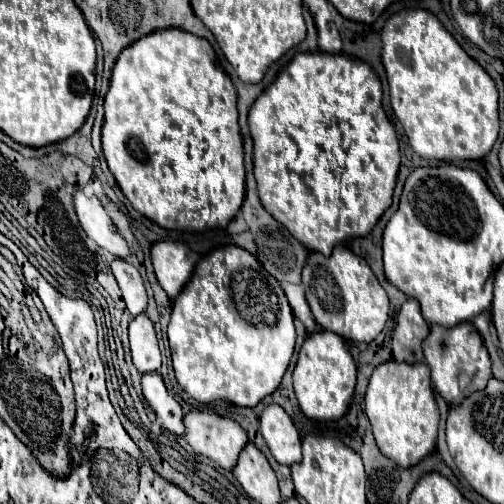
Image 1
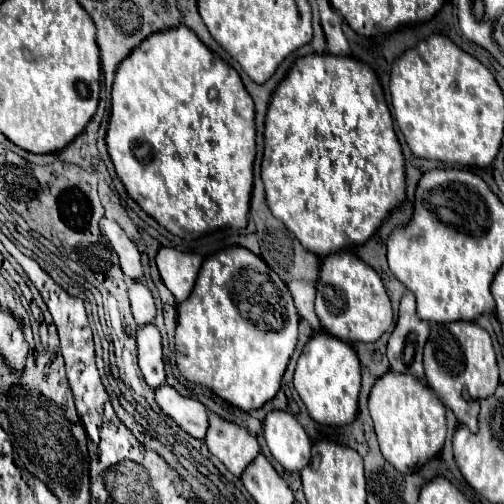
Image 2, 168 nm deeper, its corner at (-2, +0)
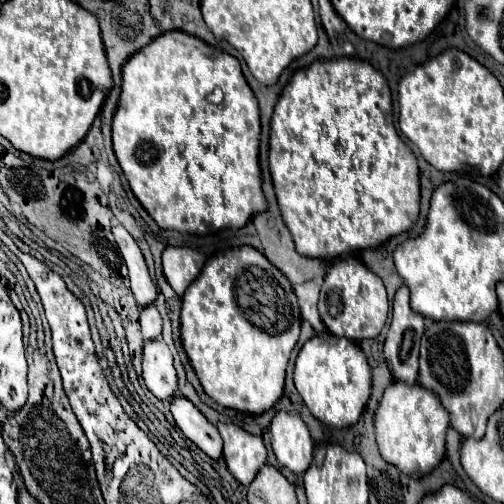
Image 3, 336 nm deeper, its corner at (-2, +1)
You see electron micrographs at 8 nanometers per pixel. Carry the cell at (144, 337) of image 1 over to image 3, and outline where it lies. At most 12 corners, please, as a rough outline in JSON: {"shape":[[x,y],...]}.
{"shape":[[146,341],[142,377],[152,395],[172,401],[178,387],[164,341]]}

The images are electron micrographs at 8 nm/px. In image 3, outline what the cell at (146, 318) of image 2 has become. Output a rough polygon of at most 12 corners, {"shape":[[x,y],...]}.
{"shape":[[154,305],[140,313],[144,341],[158,339],[162,317]]}

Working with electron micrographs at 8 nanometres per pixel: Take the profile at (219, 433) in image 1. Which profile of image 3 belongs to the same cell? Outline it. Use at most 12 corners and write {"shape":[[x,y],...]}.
{"shape":[[232,423],[216,427],[224,461],[242,485],[252,483],[268,459],[262,437]]}

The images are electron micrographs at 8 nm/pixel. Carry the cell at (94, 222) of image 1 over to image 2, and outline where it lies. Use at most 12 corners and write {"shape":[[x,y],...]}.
{"shape":[[108,218],[100,230],[120,258],[128,278],[142,278],[138,248],[124,230]]}

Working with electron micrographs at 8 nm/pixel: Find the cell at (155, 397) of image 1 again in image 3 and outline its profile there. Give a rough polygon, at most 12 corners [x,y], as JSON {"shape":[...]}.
{"shape":[[184,397],[170,403],[180,431],[222,461],[218,429]]}

